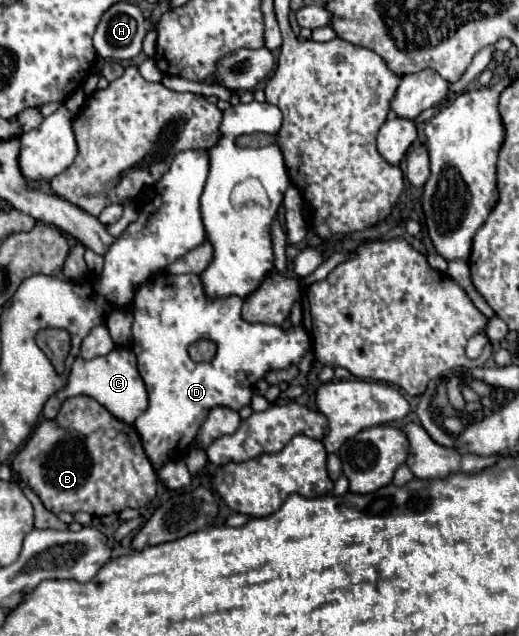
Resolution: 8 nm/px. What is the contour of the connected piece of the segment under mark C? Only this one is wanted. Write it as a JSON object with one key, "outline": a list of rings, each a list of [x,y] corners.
{"outline":[[[116,347],[112,349],[112,353],[104,355],[104,357],[94,357],[90,361],[84,361],[82,357],[76,357],[68,383],[64,389],[60,389],[58,393],[54,393],[46,405],[44,405],[44,417],[46,419],[54,419],[62,407],[62,403],[68,397],[76,397],[76,395],[88,395],[94,397],[100,405],[104,405],[116,419],[132,425],[136,421],[136,417],[140,413],[144,413],[144,409],[148,407],[148,395],[146,395],[146,387],[144,381],[138,373],[136,367],[136,357],[132,353],[132,349],[128,347]]]}

